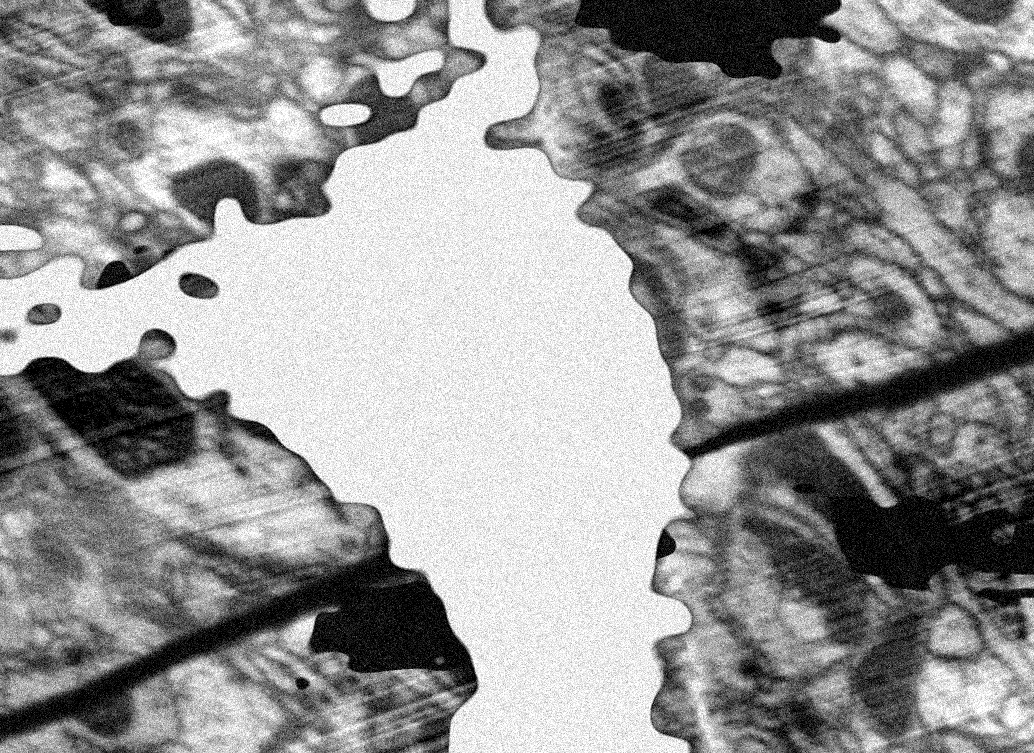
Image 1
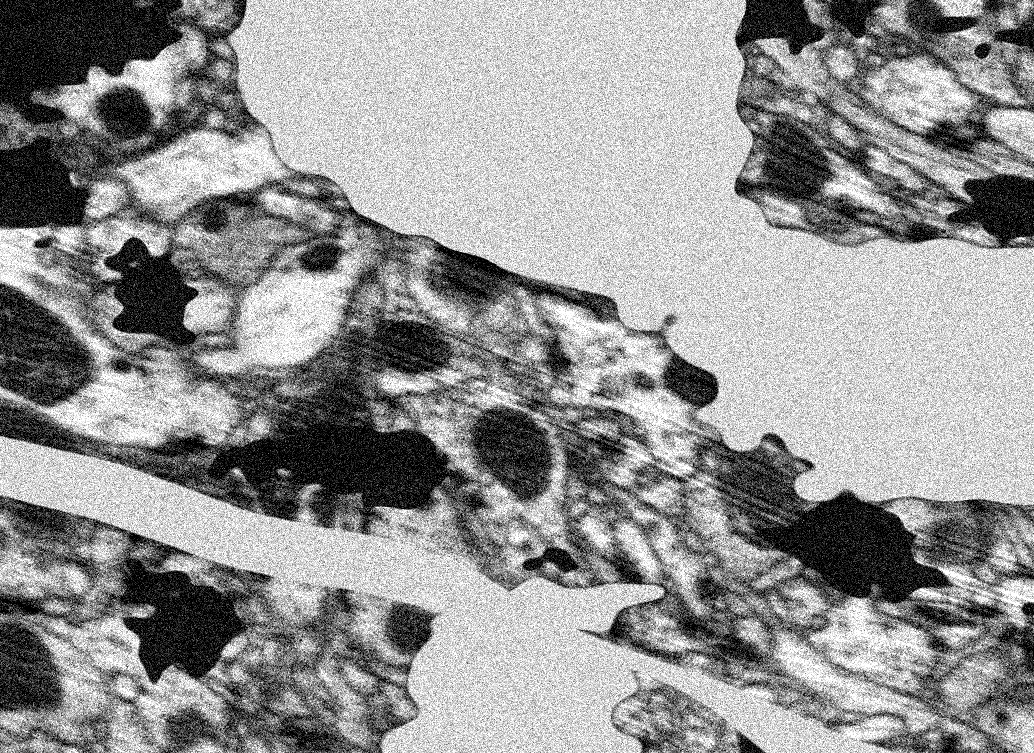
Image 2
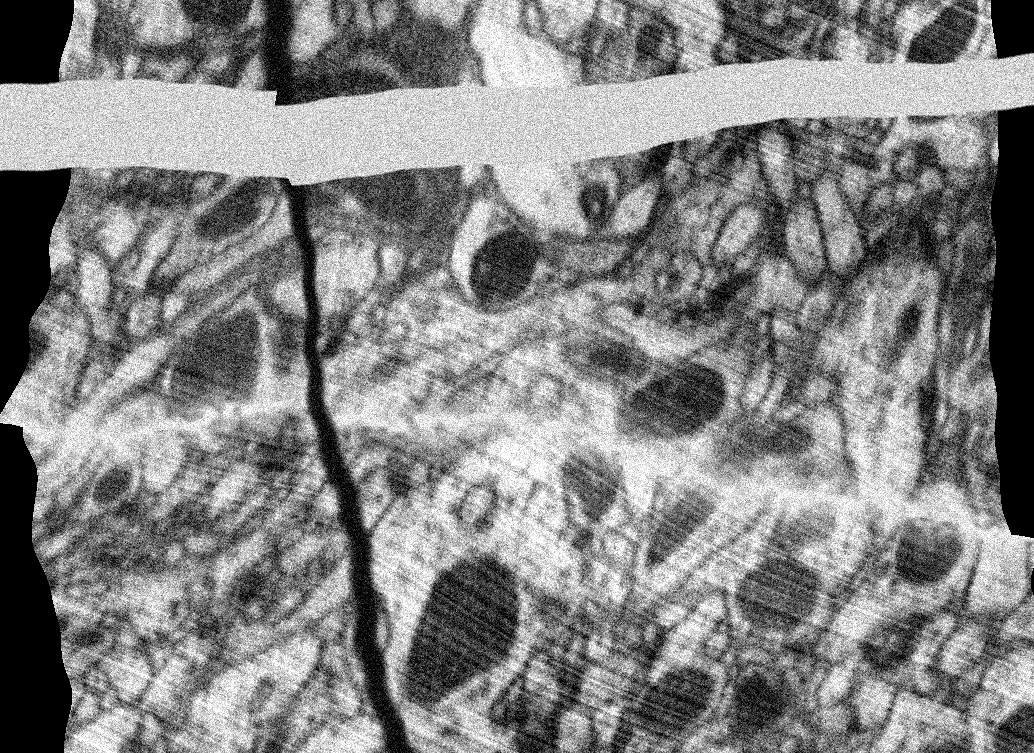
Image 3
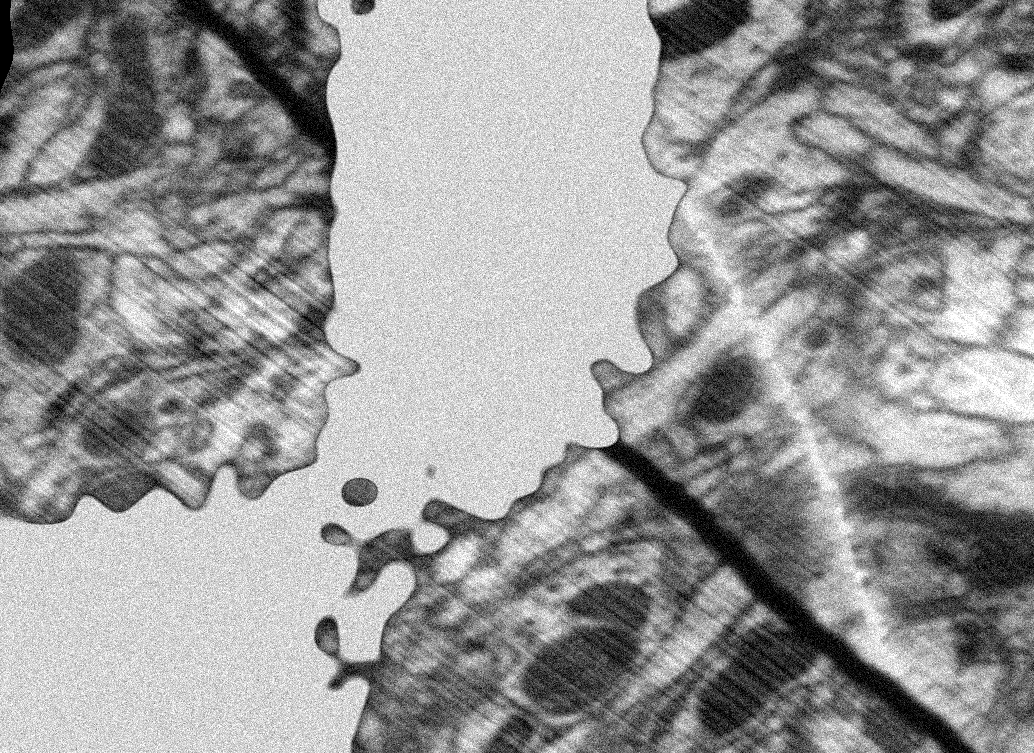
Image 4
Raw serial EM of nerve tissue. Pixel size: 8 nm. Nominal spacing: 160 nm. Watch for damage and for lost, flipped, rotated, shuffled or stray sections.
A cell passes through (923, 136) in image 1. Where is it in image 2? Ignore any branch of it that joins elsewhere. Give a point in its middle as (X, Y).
(814, 12)

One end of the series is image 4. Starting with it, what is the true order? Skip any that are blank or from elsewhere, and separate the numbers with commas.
4, 3, 2, 1

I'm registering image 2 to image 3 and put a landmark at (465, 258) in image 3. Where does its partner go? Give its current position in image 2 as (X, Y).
(377, 384)

